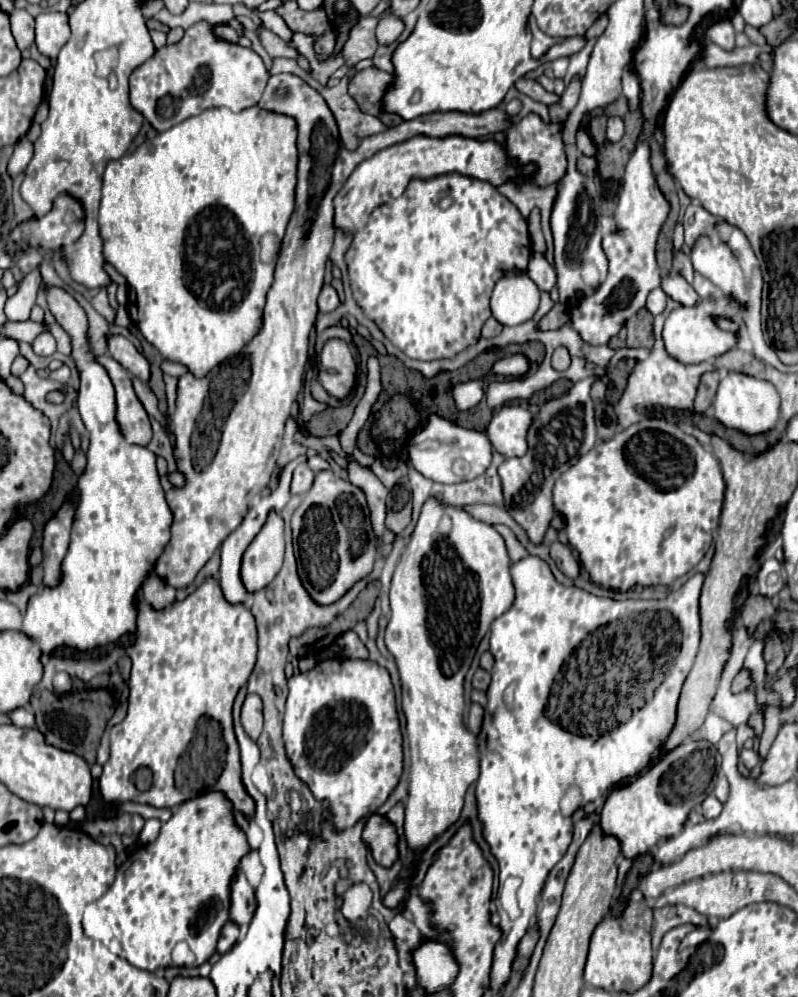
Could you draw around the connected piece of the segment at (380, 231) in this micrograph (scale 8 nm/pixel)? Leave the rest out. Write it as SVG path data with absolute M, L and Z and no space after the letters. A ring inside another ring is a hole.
M451 172L429 180L413 178L397 200L375 208L367 226L355 232L345 260L355 302L381 328L385 338L409 358L435 360L451 358L479 340L479 330L491 316L489 300L497 280L519 266L525 270L529 256L527 220L519 214L515 204L501 196L493 184ZM447 188L455 204L447 210L439 210L439 192Z

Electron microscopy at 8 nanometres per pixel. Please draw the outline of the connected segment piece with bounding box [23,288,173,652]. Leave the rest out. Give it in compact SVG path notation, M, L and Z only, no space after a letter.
M47 288L47 302L55 320L71 336L71 358L81 378L77 408L89 432L89 450L87 466L77 480L79 504L71 528L71 544L61 564L61 580L55 586L43 586L41 592L29 598L27 612L23 618L23 632L39 642L41 652L53 652L61 646L85 652L117 642L123 634L133 634L137 630L137 592L149 578L161 552L169 544L173 512L165 502L165 492L161 488L155 468L155 454L143 446L127 442L121 434L121 428L115 420L115 388L107 370L97 362L97 356L91 350L87 334L89 322L85 310L71 294L61 288Z

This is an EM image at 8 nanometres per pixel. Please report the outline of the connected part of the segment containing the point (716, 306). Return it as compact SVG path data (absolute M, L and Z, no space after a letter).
M709 298L709 300L701 300L697 306L691 306L691 308L685 308L685 306L675 308L667 316L665 328L663 328L665 350L675 360L681 360L681 364L701 364L701 362L707 362L707 360L713 360L717 356L725 354L727 350L731 350L737 344L737 338L735 338L735 334L717 328L713 322L713 316L721 314L721 316L733 318L737 314L737 310L739 310L739 306L735 302L731 302L729 298L721 298L721 300Z

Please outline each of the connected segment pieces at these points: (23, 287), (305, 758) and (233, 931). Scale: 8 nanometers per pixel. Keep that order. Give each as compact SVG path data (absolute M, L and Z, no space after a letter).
M37 270L31 272L31 274L25 274L23 282L19 284L17 294L7 298L7 304L5 304L7 322L25 322L25 320L29 320L31 308L35 306L39 284L41 284L41 276L37 274Z
M329 658L319 662L313 670L309 672L301 672L294 674L293 678L287 681L289 688L285 706L285 718L283 718L283 740L285 740L285 748L287 748L287 756L295 768L295 774L311 788L313 796L317 800L327 800L333 812L333 824L337 830L345 830L349 826L353 826L359 818L373 814L377 808L381 808L385 804L385 800L389 798L389 794L395 790L395 786L399 784L399 778L403 774L403 734L401 734L401 726L399 726L399 716L397 716L397 704L395 704L395 694L393 694L393 684L389 678L389 672L379 666L373 660L359 660L359 658Z
M231 920L225 922L225 926L223 926L223 930L221 930L221 936L219 936L219 942L217 942L217 952L219 952L219 954L227 952L227 950L237 942L239 932L241 932L241 930L239 930L237 924L233 924Z

